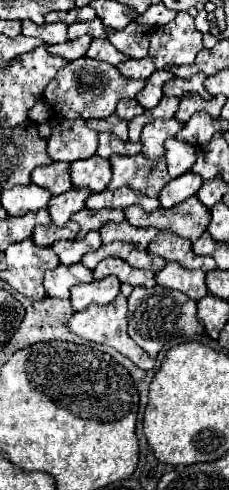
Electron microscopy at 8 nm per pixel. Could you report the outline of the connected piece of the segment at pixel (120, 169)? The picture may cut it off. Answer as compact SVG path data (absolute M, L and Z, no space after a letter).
M142 153L132 155L132 157L122 157L122 155L112 155L112 181L108 183L108 189L116 191L120 187L132 187L148 197L158 197L162 187L172 179L166 169L166 159L160 157L158 163L156 159L148 159Z

